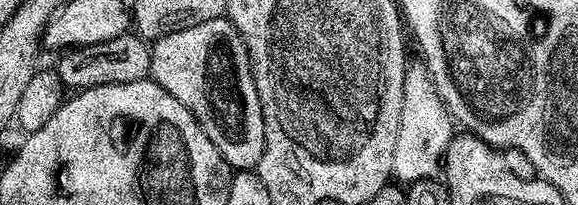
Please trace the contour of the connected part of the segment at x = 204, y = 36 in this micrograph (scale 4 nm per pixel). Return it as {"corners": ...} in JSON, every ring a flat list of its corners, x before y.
{"corners":[[229,18,208,20,153,39,149,77,196,116,230,167,235,171,257,167,264,156,266,125,246,45]]}

